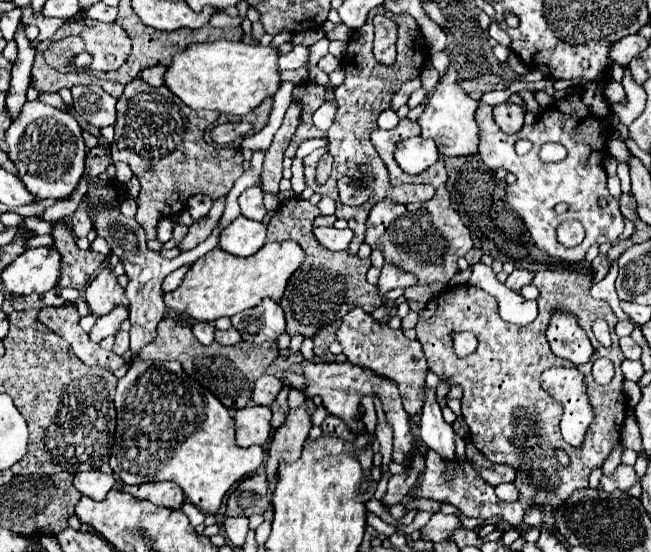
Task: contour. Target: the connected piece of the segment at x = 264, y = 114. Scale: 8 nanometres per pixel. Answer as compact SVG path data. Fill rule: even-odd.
M268 96L266 100L264 100L264 104L260 104L258 108L254 108L250 114L246 114L246 116L242 116L240 120L246 120L246 122L250 122L252 126L254 126L254 132L260 132L264 126L266 126L266 122L268 122L268 114L270 114L270 110L272 110L272 96Z

